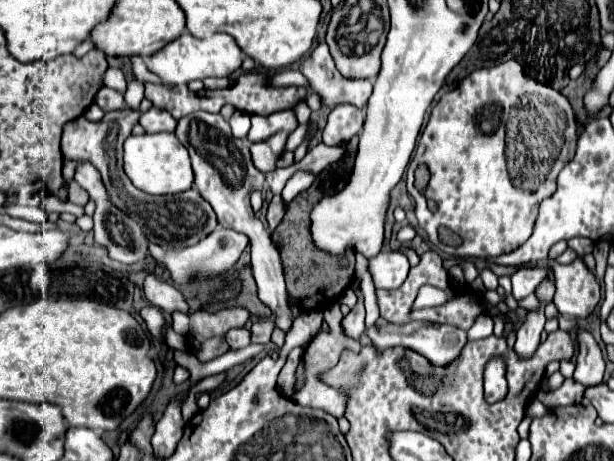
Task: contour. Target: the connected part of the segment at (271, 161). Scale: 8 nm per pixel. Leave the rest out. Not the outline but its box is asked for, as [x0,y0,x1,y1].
[251,131,287,173]

